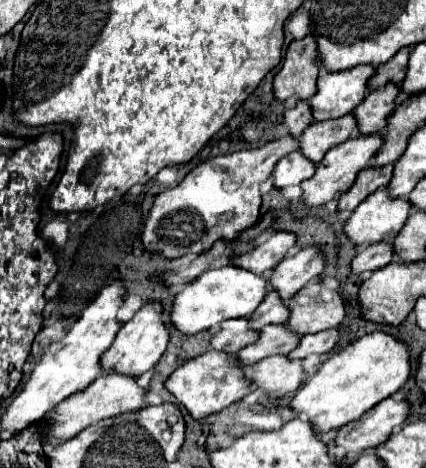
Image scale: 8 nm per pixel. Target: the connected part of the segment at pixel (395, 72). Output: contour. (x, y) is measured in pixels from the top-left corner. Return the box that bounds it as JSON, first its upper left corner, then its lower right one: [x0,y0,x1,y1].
[368,48,410,90]

